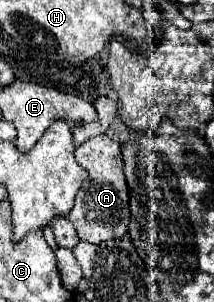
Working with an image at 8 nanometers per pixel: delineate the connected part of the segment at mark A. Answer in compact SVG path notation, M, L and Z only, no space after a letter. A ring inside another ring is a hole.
M98 135L98 139L90 139L76 151L76 161L88 171L88 179L82 183L78 191L78 199L68 215L72 221L80 241L102 243L108 239L120 239L128 231L130 209L128 209L128 185L124 179L124 161L120 153L120 145L112 141L108 135Z

